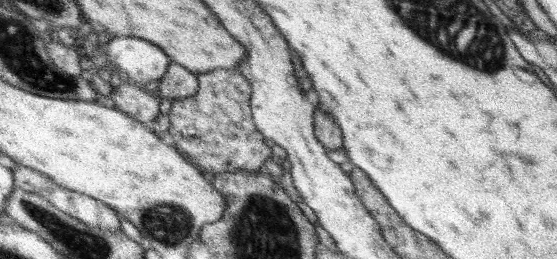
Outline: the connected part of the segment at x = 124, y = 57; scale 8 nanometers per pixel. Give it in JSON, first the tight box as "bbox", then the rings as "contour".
{"bbox":[105,37,172,86],"contour":[[[115,37],[105,49],[107,60],[139,86],[163,78],[172,64],[159,46],[136,37]]]}

